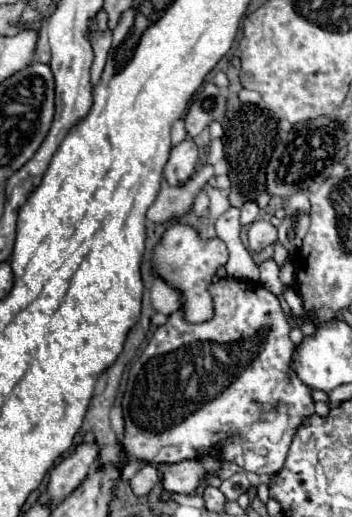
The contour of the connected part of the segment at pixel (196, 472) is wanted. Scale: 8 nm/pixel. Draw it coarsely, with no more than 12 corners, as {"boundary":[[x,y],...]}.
{"boundary":[[211,455],[163,467],[163,499],[191,493],[223,463]]}

